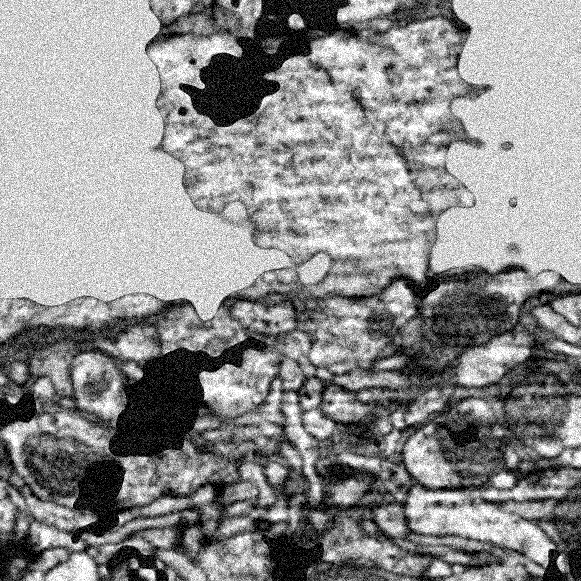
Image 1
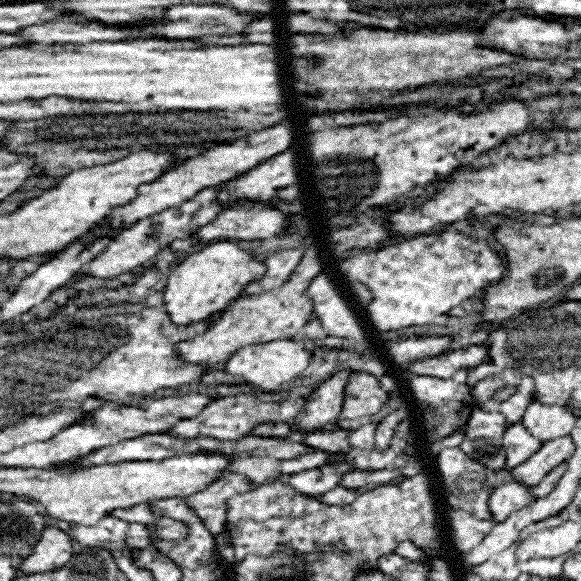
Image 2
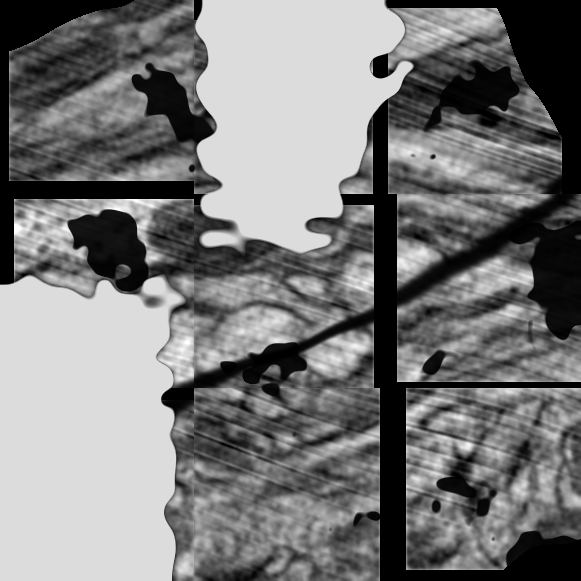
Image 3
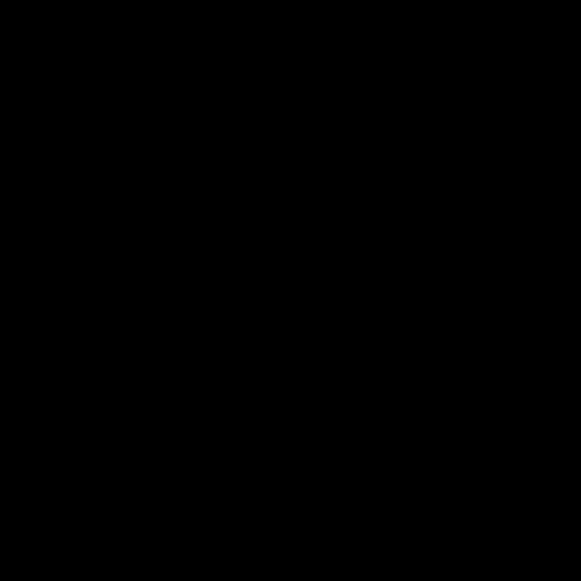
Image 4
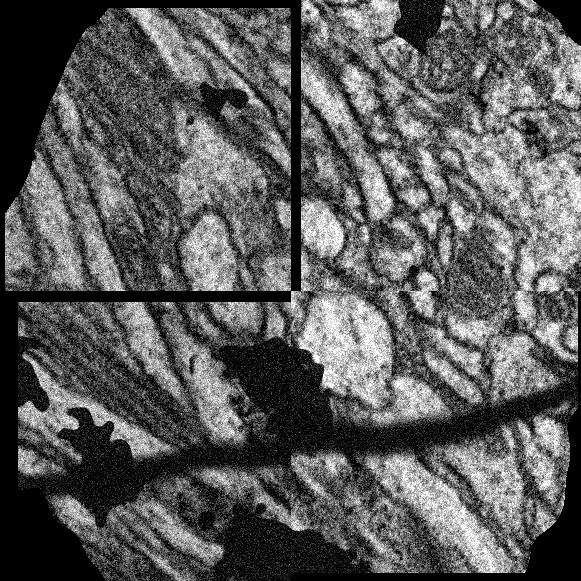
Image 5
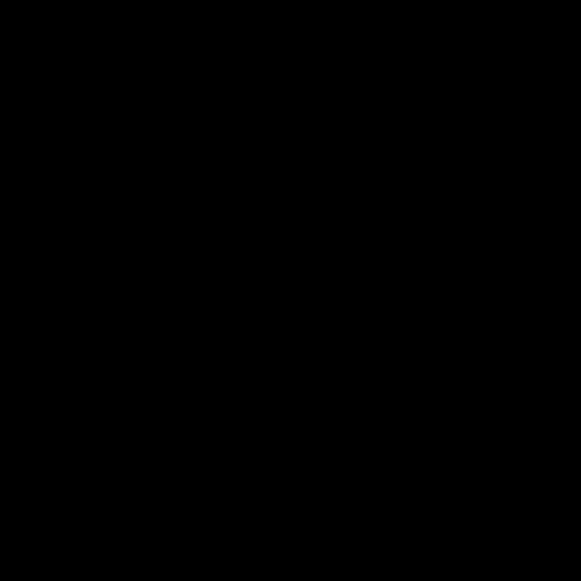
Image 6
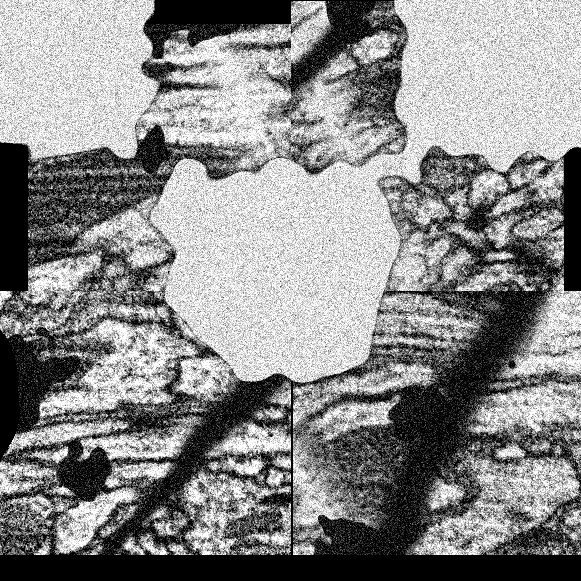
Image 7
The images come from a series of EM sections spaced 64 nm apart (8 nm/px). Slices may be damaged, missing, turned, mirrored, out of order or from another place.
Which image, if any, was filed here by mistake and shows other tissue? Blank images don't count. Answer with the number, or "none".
1

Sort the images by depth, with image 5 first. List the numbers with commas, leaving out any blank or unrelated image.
5, 2, 3, 7

